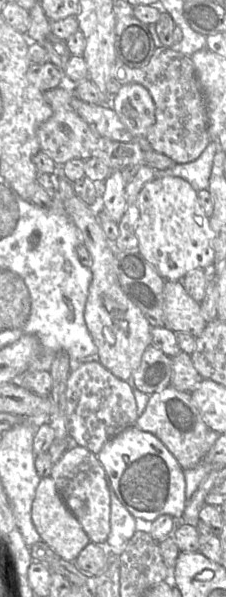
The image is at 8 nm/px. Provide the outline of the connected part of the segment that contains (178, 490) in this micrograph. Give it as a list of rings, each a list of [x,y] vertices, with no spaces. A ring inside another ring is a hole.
[[[131,426],[108,440],[96,456],[117,498],[135,518],[151,522],[163,514],[181,518],[187,503],[184,469],[154,434]]]

